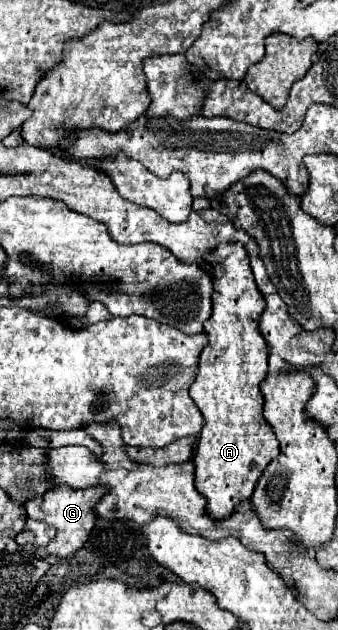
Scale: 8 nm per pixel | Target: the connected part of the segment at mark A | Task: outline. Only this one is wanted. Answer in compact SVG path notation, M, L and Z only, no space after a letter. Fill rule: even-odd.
M219 244L213 252L209 252L207 260L211 266L209 276L213 280L213 296L211 296L213 314L205 322L205 334L209 342L201 352L199 374L189 390L193 402L197 404L205 420L193 462L195 462L195 488L207 498L209 516L215 520L223 520L237 508L237 502L253 494L253 488L259 476L263 474L265 464L269 464L279 454L279 442L273 436L273 430L269 428L267 420L263 418L265 400L259 390L259 382L267 376L269 350L265 338L257 328L257 320L265 310L265 300L261 300L261 292L257 292L253 272L249 268L249 256L243 244Z

